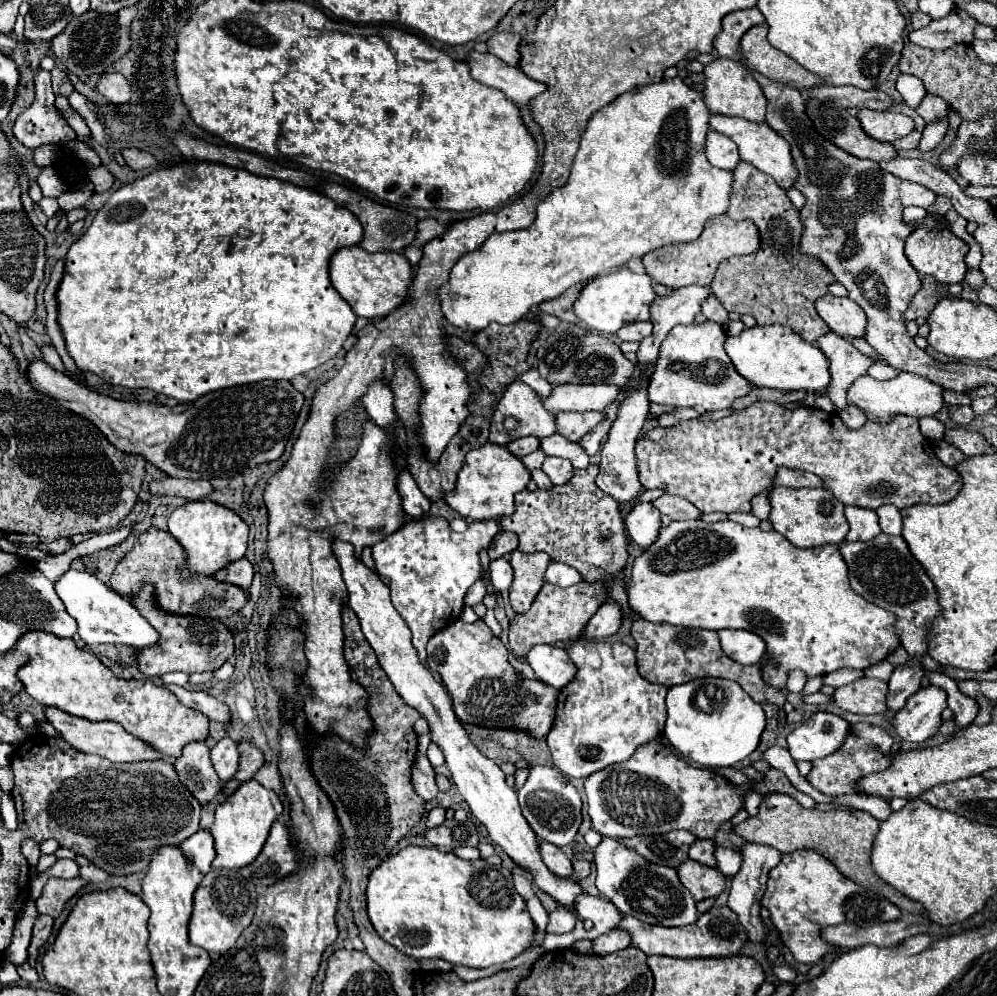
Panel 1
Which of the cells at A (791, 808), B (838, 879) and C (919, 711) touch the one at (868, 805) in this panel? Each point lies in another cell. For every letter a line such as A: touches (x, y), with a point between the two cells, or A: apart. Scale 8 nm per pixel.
A: touches (860, 809)
B: apart
C: apart

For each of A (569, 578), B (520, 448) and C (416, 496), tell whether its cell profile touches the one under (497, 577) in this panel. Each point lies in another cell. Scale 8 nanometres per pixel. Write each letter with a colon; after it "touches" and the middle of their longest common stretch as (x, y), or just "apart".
A: apart
B: apart
C: apart

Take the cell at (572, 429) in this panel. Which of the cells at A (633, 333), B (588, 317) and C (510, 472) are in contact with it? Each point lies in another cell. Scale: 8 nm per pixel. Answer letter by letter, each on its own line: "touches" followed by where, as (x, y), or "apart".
A: apart
B: apart
C: apart

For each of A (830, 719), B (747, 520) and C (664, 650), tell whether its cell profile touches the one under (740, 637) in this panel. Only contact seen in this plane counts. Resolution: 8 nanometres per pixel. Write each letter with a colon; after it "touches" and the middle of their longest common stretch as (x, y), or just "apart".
A: apart
B: apart
C: touches (730, 656)

